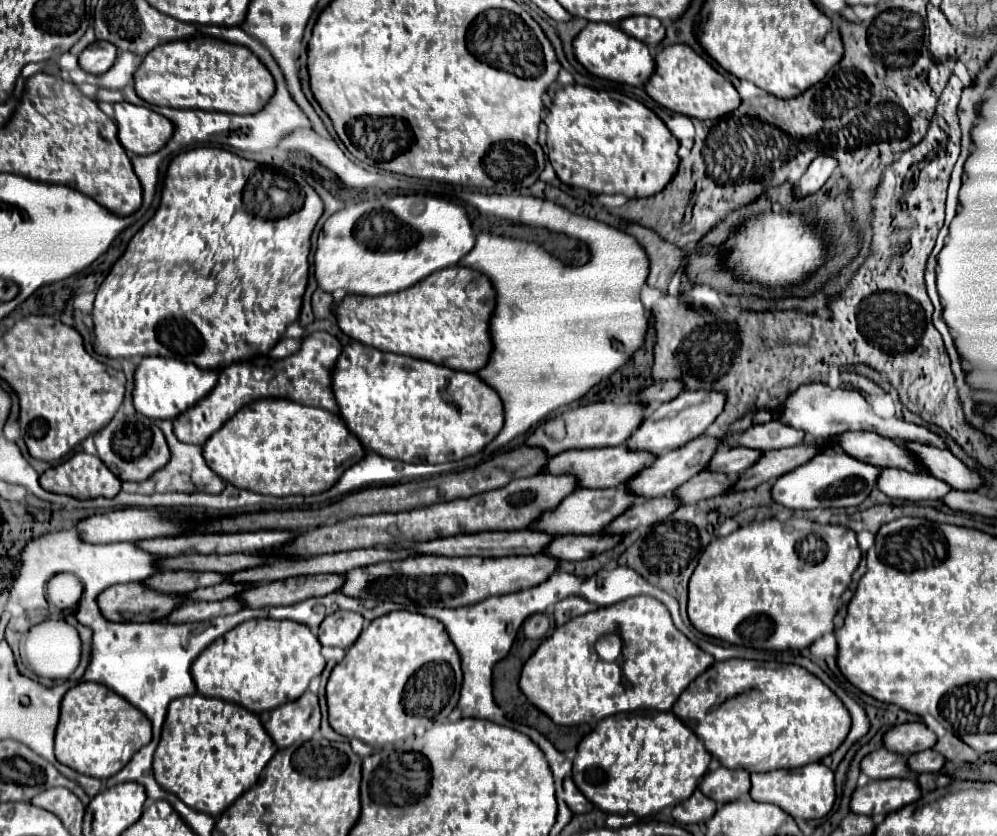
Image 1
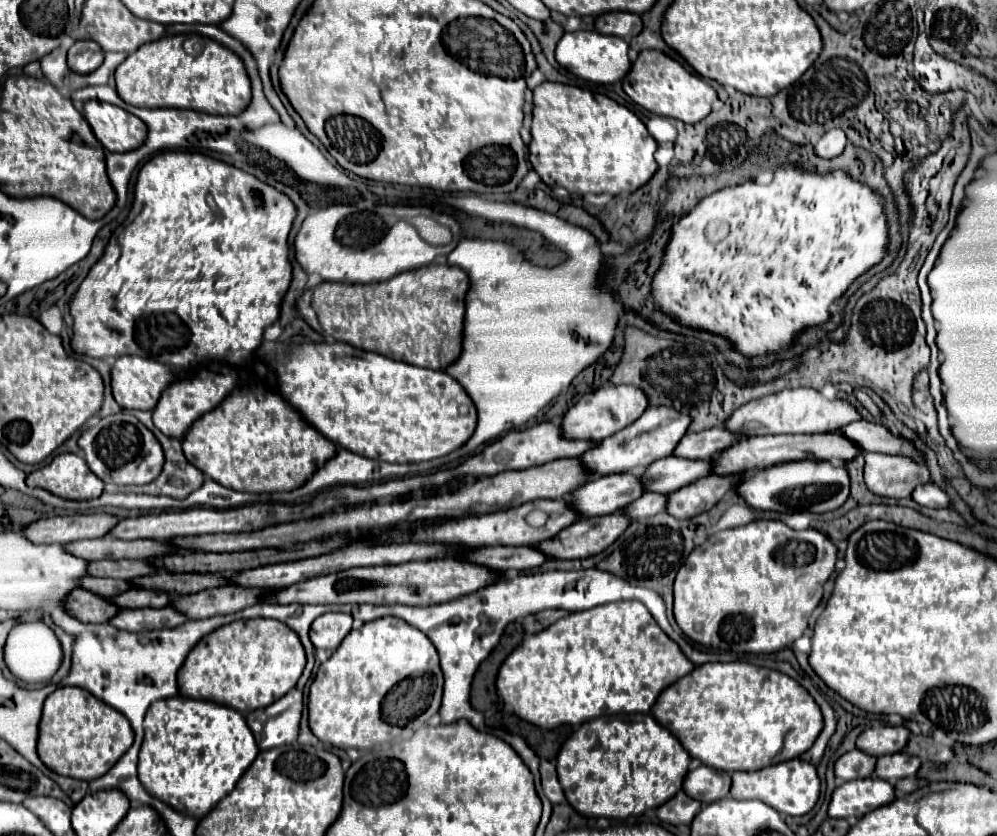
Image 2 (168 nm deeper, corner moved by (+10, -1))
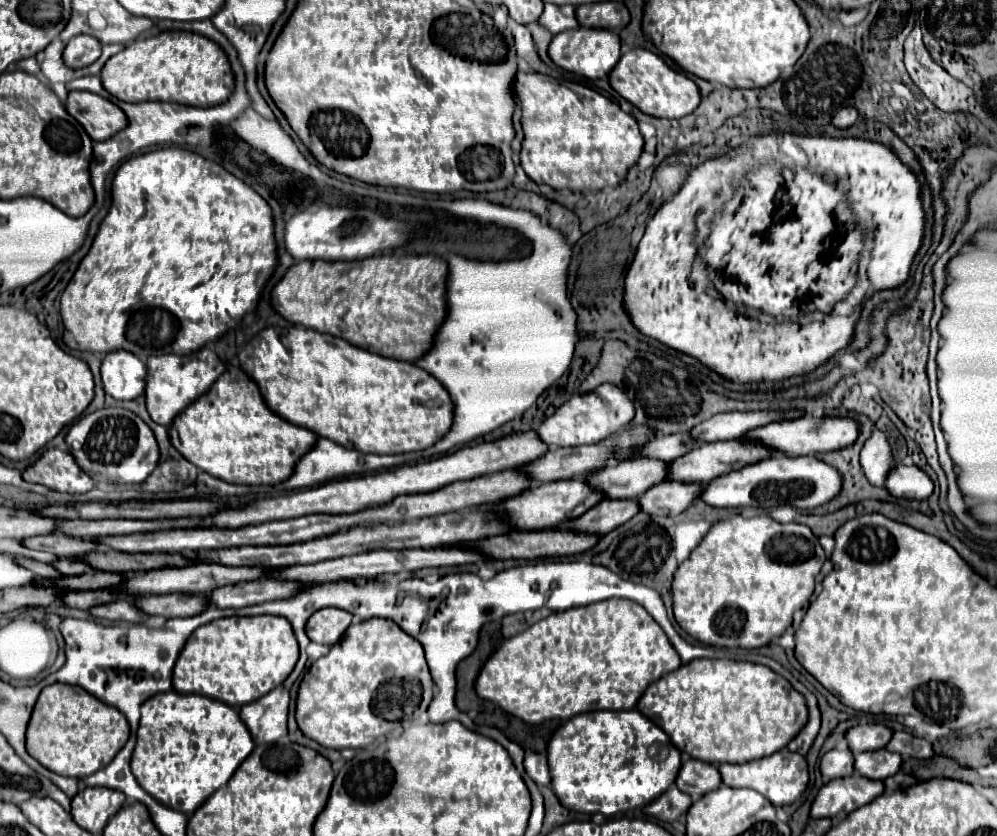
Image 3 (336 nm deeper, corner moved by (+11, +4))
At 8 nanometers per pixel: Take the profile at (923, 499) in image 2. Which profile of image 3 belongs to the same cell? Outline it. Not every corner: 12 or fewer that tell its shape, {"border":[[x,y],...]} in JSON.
{"border":[[898,464],[888,474],[896,498],[926,500],[934,484],[918,466]]}

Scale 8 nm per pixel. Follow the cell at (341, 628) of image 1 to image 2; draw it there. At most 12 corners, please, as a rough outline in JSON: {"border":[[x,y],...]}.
{"border":[[325,613],[313,621],[315,647],[335,651],[351,631],[353,617]]}

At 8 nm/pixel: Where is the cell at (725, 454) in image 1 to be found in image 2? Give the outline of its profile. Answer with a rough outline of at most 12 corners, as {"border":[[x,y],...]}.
{"border":[[669,455],[641,475],[645,491],[667,495],[709,473],[711,461]]}

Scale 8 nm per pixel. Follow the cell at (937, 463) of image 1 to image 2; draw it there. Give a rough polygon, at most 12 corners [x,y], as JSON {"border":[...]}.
{"border":[[859,419],[839,433],[861,453],[901,453],[923,463],[911,441]]}

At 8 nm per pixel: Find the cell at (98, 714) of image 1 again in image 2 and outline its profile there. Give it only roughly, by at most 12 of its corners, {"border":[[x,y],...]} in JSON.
{"border":[[81,687],[43,705],[39,759],[93,781],[133,745],[123,713]]}

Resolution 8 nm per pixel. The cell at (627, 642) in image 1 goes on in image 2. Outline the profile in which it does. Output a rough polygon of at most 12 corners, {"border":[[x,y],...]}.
{"border":[[639,601],[527,637],[497,693],[543,729],[649,713],[693,669]]}

